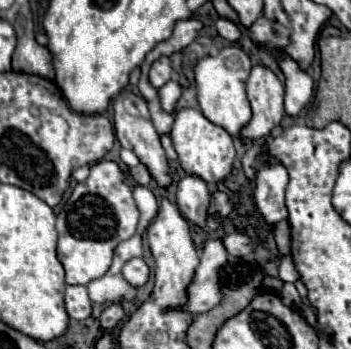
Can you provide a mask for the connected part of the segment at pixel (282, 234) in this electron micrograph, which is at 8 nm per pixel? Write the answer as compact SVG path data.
M279 221L273 225L273 237L277 241L281 255L289 253L289 233L291 233L291 225L287 221Z

